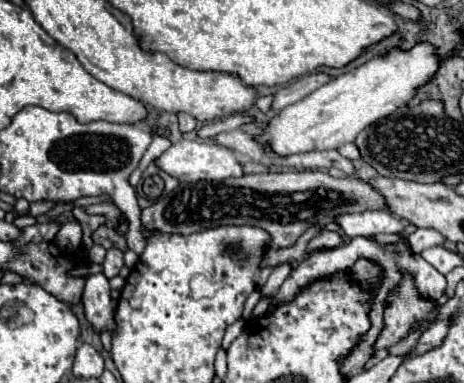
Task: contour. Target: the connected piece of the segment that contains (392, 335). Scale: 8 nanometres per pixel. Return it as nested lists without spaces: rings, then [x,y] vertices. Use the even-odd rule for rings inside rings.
[[[402,272],[402,282],[386,296],[384,328],[374,344],[374,350],[398,344],[414,328],[416,316],[428,316],[430,308],[434,306],[434,300],[420,296],[414,284],[414,276],[410,272]]]

